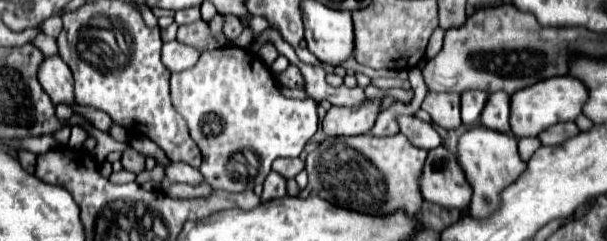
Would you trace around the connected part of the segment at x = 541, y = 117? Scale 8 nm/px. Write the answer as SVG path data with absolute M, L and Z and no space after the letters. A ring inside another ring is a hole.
M564 75L554 79L542 79L542 83L534 83L516 91L510 97L510 129L514 137L536 137L540 131L548 129L560 121L574 121L582 113L582 105L588 99L588 91L582 81Z

